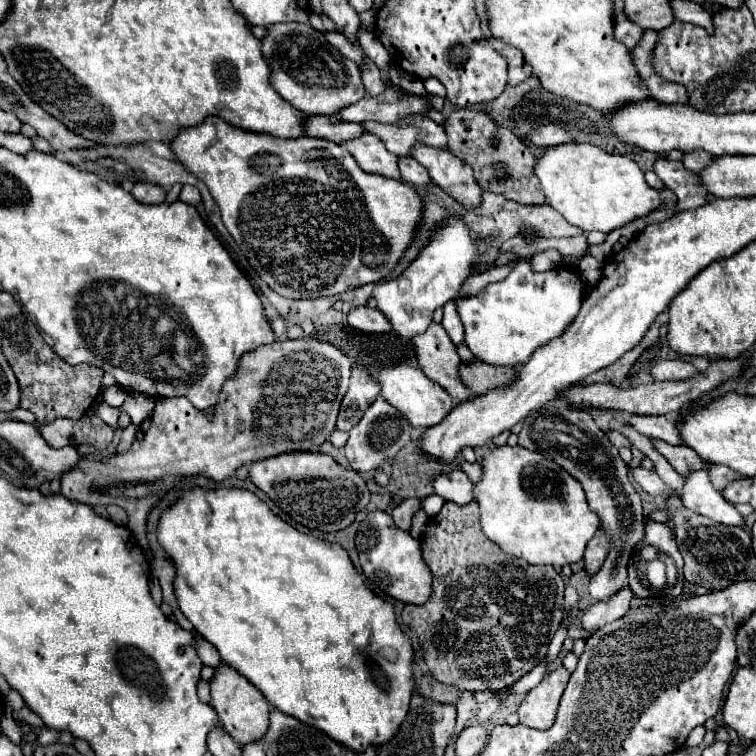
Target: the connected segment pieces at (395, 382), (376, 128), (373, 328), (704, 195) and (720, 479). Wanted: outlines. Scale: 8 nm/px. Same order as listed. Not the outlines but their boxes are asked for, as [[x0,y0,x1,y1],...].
[[382,364,456,428],[364,116,448,156],[346,306,390,332],[654,160,708,210],[708,464,742,492]]

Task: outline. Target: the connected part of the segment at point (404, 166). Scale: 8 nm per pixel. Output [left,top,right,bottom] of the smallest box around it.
[400,158,432,190]

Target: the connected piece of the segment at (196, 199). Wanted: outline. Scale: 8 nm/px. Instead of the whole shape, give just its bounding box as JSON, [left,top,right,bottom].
[180,186,202,206]

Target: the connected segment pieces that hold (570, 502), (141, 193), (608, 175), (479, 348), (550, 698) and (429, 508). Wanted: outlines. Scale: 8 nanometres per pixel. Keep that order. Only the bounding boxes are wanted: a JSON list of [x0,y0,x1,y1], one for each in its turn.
[[474,446,600,566],[132,184,166,204],[536,144,662,232],[456,260,584,366],[518,666,570,730],[422,494,444,516]]

